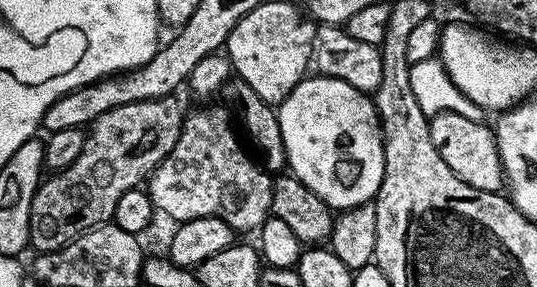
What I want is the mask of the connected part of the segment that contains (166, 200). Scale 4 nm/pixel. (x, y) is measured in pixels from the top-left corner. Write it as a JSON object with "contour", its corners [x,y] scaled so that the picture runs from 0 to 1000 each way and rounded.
{"contour":[[[406,366],[363,394],[359,383],[348,404],[328,512],[276,620],[279,707],[292,739],[311,742],[324,777],[408,756],[445,815],[464,798],[480,805],[505,753],[510,617],[451,523],[453,495],[432,432],[428,383]]]}

